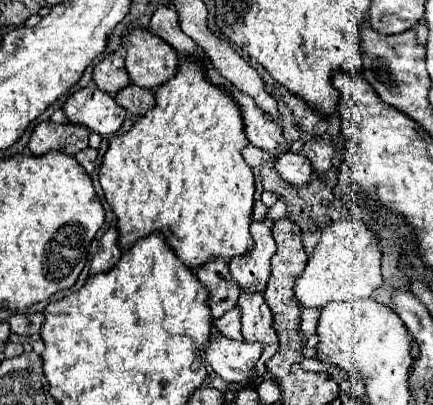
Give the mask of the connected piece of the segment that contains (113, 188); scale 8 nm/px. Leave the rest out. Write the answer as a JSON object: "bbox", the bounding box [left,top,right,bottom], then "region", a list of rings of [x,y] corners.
{"bbox":[100,58,254,268],"region":[[[182,58],[182,64],[178,66],[178,72],[174,78],[170,78],[168,82],[164,82],[156,94],[156,104],[152,110],[148,110],[126,134],[116,134],[112,140],[110,140],[110,148],[106,150],[104,154],[104,160],[102,160],[102,166],[100,166],[100,184],[102,184],[102,190],[104,190],[104,196],[108,200],[108,204],[112,206],[118,222],[118,232],[120,232],[120,246],[122,248],[130,248],[138,238],[144,238],[156,230],[160,232],[170,232],[170,234],[164,234],[168,244],[176,250],[178,258],[182,258],[182,262],[186,262],[186,266],[190,268],[196,268],[212,258],[234,258],[238,254],[246,254],[250,248],[252,248],[252,236],[250,236],[250,220],[252,220],[252,206],[254,206],[254,174],[250,170],[250,166],[244,162],[242,158],[242,150],[250,144],[248,142],[248,136],[246,136],[246,126],[244,126],[244,118],[242,118],[242,110],[238,106],[238,102],[226,94],[224,88],[212,84],[208,80],[208,74],[206,74],[206,66],[202,64],[200,58]]]}

